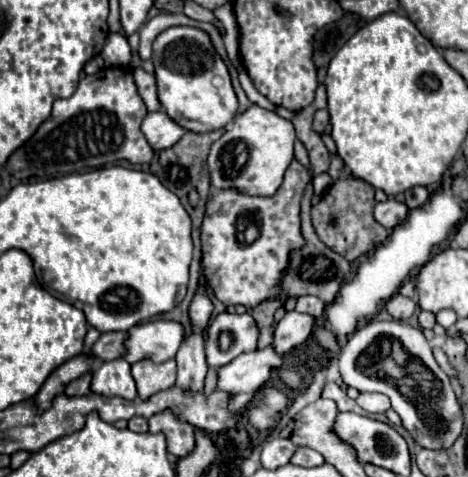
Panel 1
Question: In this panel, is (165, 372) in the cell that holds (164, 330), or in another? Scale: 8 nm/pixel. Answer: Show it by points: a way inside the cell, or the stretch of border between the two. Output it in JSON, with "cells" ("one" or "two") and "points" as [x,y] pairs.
{"cells":"two","points":[[131,366],[144,359],[150,359],[150,361],[155,361],[156,363],[175,359]]}

